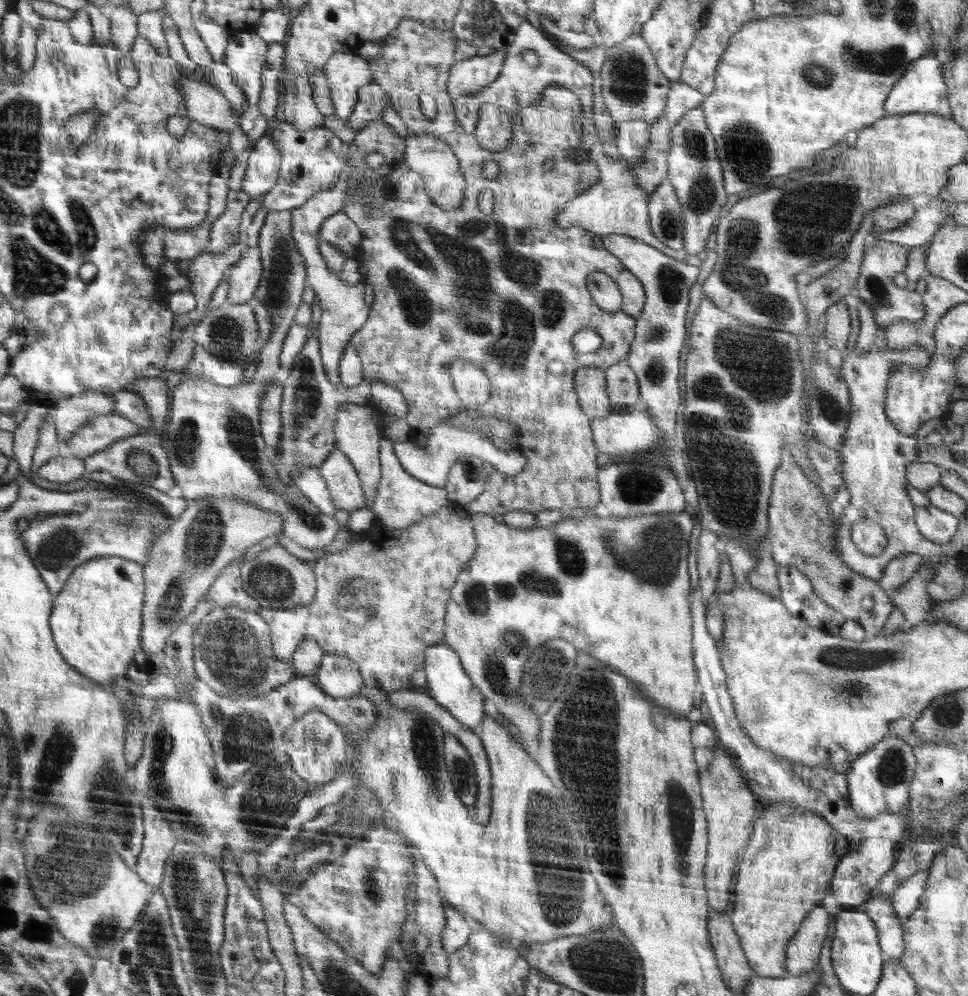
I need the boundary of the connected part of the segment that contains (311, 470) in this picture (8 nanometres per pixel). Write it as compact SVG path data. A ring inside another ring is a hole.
M306 467L302 469L297 475L294 475L294 486L300 489L306 497L315 505L321 512L326 513L328 516L335 516L335 508L330 493L324 480L319 473L319 467Z

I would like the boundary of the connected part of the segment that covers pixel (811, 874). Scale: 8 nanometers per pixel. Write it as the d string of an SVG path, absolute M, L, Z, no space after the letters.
M783 801L765 802L763 812L754 823L753 838L746 847L745 855L737 872L734 886L736 906L731 906L733 928L740 938L750 966L759 977L780 978L786 973L786 944L794 937L806 916L818 908L830 892L832 877L838 861L849 851L850 844L838 836L835 830L817 815L817 812L800 808L797 804Z

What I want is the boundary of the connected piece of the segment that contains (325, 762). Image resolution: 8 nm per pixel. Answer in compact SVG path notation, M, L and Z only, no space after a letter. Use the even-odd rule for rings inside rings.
M308 710L285 730L281 749L290 757L294 772L312 789L336 778L339 766L343 766L348 759L349 741L334 719L319 710Z

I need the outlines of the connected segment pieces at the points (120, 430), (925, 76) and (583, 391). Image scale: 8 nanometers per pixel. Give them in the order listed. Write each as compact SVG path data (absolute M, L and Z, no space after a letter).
M90 389L66 400L58 400L52 408L47 409L47 416L54 422L58 443L66 443L69 452L80 460L101 452L120 439L134 437L142 430L134 422L118 416L113 396Z
M936 51L925 54L918 60L913 60L906 72L894 88L889 92L884 103L886 115L902 115L911 112L930 112L947 119L952 119L952 113L948 104L948 91L944 83L945 64L936 59Z
M586 366L577 370L574 386L581 405L590 420L602 419L610 415L610 403L606 393L605 371L596 366Z

